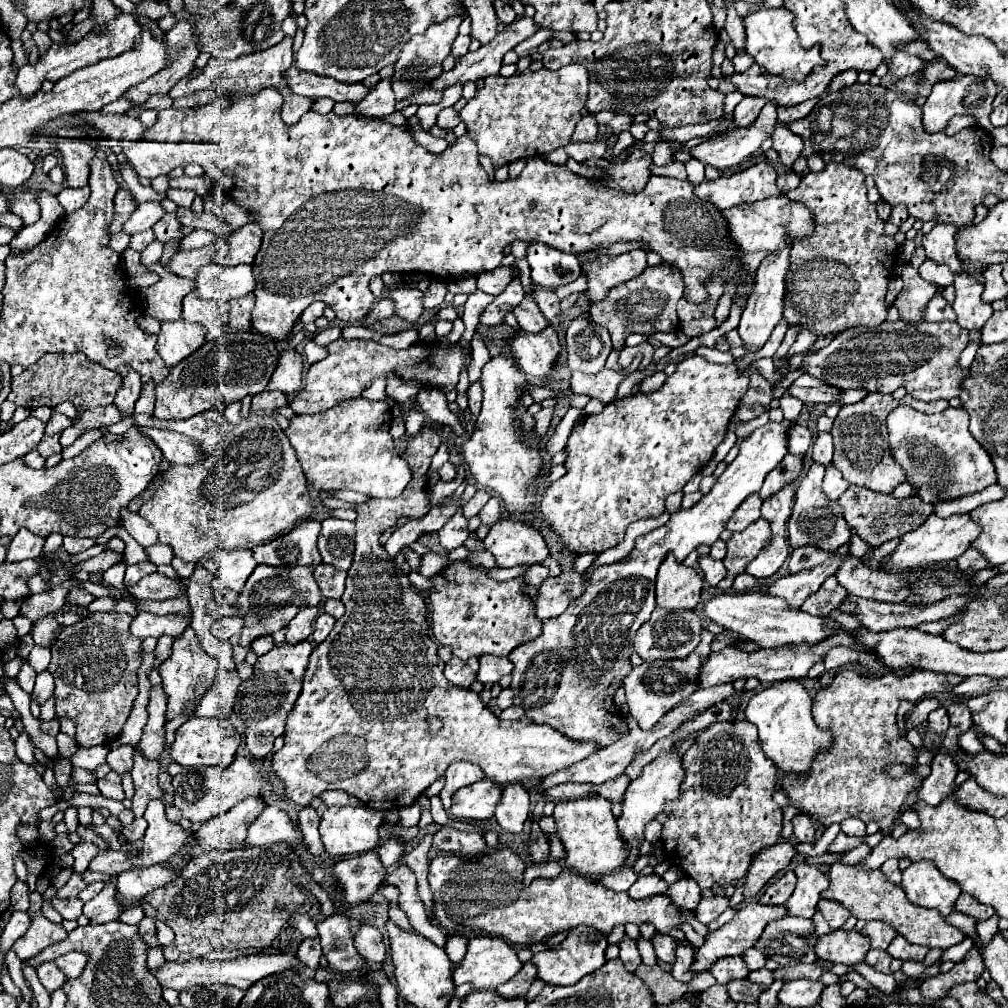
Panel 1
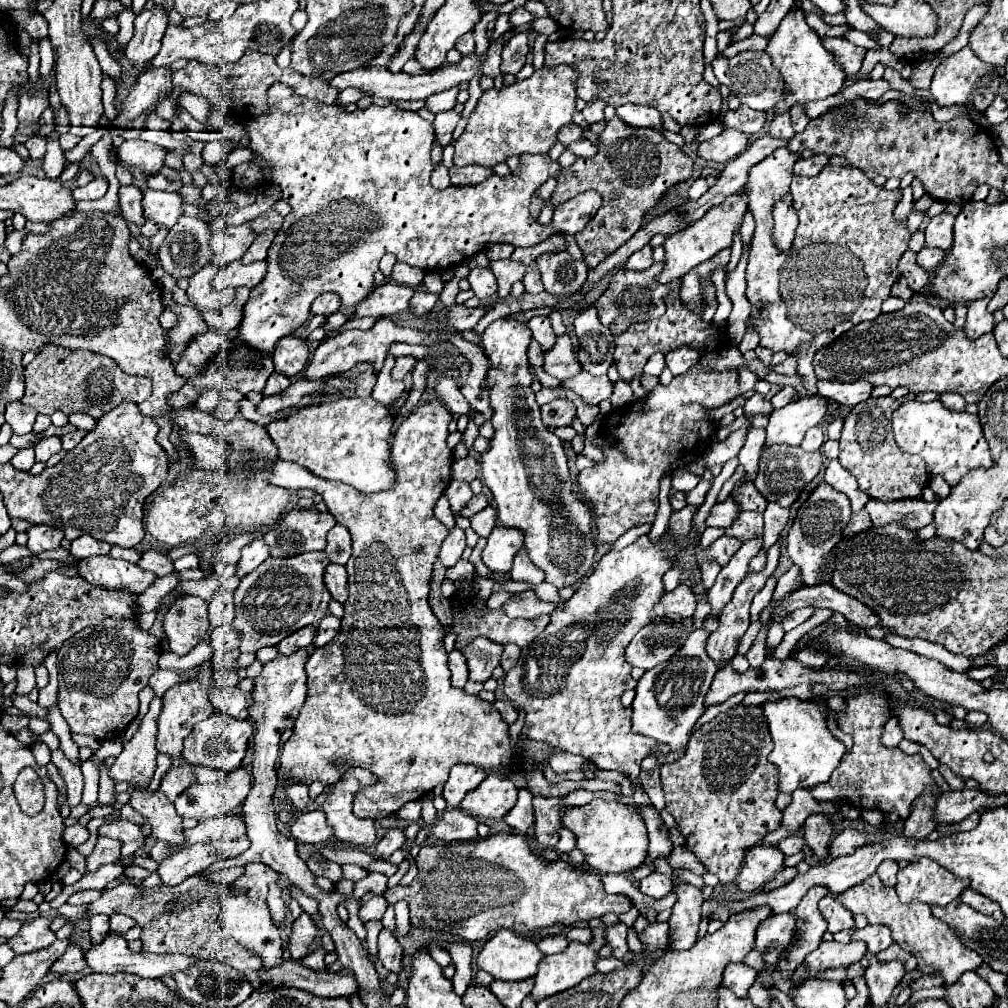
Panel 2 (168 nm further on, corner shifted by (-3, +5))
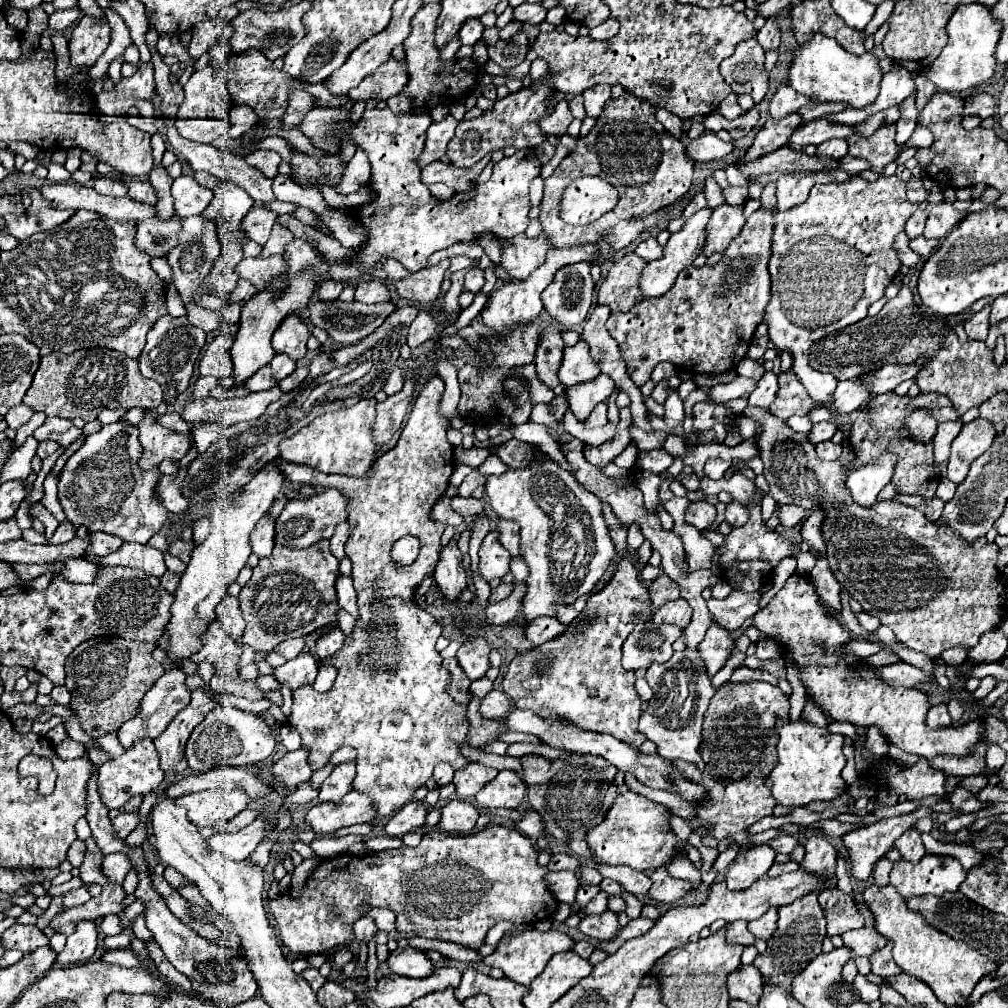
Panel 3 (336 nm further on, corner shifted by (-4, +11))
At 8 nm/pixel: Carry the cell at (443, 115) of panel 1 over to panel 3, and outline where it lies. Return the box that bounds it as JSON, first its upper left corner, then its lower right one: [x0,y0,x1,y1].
[418,116,456,168]

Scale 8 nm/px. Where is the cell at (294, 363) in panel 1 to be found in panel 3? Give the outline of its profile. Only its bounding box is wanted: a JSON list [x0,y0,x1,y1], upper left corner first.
[272,312,308,360]

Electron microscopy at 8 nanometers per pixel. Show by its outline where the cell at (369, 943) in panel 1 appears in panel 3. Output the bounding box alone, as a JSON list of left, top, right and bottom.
[388,946,434,978]

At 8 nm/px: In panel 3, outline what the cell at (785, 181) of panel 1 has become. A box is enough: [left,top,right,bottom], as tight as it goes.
[816,140,848,160]

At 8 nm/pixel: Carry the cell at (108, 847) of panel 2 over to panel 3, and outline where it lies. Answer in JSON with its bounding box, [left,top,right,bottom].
[112,810,140,838]

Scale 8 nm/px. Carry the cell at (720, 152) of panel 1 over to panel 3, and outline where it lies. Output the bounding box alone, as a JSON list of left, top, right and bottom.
[686,132,734,162]

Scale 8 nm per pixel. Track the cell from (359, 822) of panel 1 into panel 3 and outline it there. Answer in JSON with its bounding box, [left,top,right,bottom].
[320,762,356,802]

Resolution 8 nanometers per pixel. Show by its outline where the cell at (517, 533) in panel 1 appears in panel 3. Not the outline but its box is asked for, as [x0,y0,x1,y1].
[478,532,510,582]

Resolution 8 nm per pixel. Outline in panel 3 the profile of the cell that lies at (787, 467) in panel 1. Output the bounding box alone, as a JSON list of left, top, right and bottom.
[744,406,1006,658]

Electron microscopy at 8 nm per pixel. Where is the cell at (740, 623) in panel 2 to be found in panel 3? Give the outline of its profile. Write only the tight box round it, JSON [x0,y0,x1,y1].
[700,624,734,678]

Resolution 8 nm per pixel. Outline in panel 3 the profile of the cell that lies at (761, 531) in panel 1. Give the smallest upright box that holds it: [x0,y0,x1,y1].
[726,502,748,526]

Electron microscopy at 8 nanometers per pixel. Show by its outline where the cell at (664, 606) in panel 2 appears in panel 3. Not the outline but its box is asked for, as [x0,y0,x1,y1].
[652,598,690,630]

